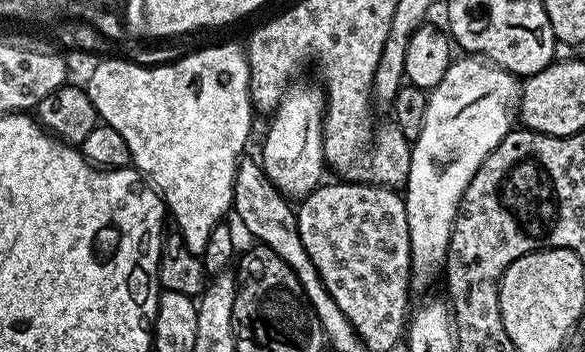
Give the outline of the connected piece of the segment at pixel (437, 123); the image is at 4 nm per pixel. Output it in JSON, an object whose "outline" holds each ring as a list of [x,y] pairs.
{"outline":[[[465,54],[460,58],[462,60],[454,59],[450,63],[447,74],[443,74],[443,82],[439,82],[439,86],[435,86],[428,93],[427,118],[423,118],[423,130],[419,130],[419,138],[411,144],[411,166],[409,177],[403,185],[403,195],[411,242],[409,266],[414,289],[425,288],[436,278],[438,281],[442,275],[445,255],[453,233],[453,223],[463,194],[489,153],[509,135],[509,108],[516,109],[519,104],[519,80],[512,72],[508,72],[506,68],[498,68],[497,65],[473,54]]]}

